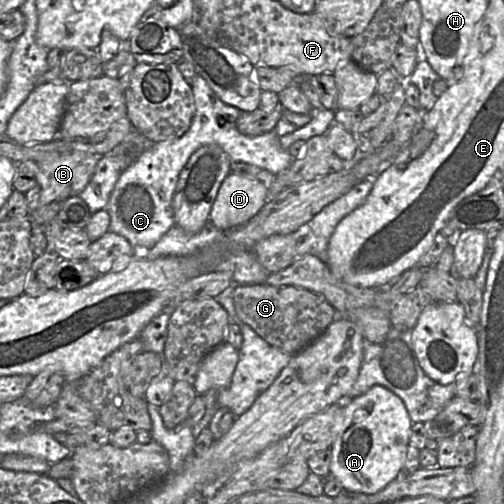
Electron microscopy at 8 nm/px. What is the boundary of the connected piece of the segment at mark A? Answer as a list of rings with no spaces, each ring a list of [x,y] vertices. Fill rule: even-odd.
[[[374,385],[367,392],[343,404],[343,421],[331,446],[330,474],[335,476],[348,491],[374,494],[402,472],[411,437],[412,420],[403,400],[388,388]]]

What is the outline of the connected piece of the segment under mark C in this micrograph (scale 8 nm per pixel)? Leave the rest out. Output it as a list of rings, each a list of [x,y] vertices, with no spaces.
[[[196,73],[190,86],[194,97],[195,112],[188,130],[179,138],[152,143],[136,161],[121,173],[110,195],[107,207],[103,209],[110,215],[109,230],[126,238],[134,251],[135,249],[151,248],[175,225],[172,200],[178,178],[190,156],[200,147],[209,144],[218,145],[232,162],[252,164],[274,175],[288,169],[294,161],[289,151],[282,148],[280,137],[274,130],[254,137],[241,134],[236,127],[236,120],[242,111],[223,103],[199,74]]]

